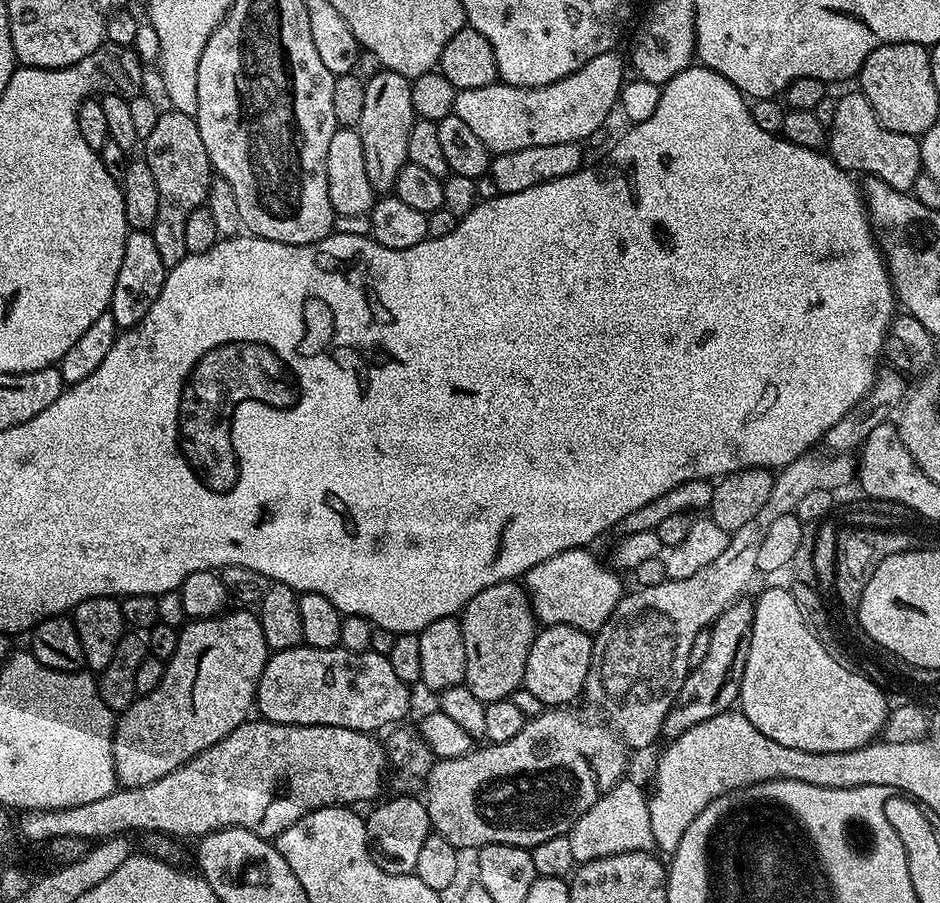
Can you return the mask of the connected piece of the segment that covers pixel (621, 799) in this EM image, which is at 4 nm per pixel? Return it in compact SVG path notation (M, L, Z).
M631 778L618 781L609 792L602 793L594 806L590 806L590 810L586 810L586 814L582 814L582 818L578 818L578 822L574 822L572 829L566 833L577 865L614 854L652 852L654 833L650 831L648 797Z

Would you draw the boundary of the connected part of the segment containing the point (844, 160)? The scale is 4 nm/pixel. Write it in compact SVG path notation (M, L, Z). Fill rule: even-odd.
M859 90L848 92L837 99L834 122L826 132L826 152L840 168L853 174L864 172L865 177L878 178L899 192L912 192L916 179L922 176L919 139L882 126L870 102Z

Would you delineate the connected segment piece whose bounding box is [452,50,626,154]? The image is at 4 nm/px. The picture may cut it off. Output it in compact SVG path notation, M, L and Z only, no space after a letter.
M613 50L590 58L586 66L574 70L558 82L537 88L519 88L503 82L478 86L478 90L459 90L452 107L470 131L488 148L489 153L526 150L526 146L550 146L558 142L584 142L608 120L617 107L620 90L626 83L625 57Z

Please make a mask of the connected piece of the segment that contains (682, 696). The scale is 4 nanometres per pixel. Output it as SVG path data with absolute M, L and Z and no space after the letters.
M741 598L712 623L710 646L706 649L706 658L702 658L702 666L689 671L686 682L682 682L678 698L666 714L663 730L665 737L681 736L683 732L690 730L690 726L698 726L698 722L706 722L706 718L714 718L714 714L729 711L739 701L742 674L746 670L746 658L750 654L753 622L753 601Z

